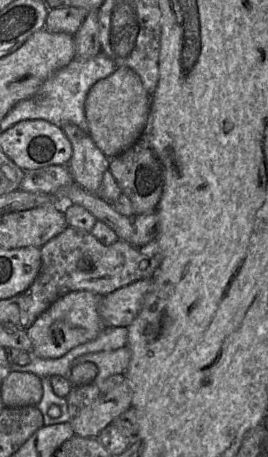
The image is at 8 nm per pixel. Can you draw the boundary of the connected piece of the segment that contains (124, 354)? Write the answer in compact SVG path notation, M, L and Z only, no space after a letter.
M127 346L114 350L84 354L72 362L72 368L83 362L92 362L97 367L97 374L93 383L98 384L108 377L116 374L124 374L131 353Z

